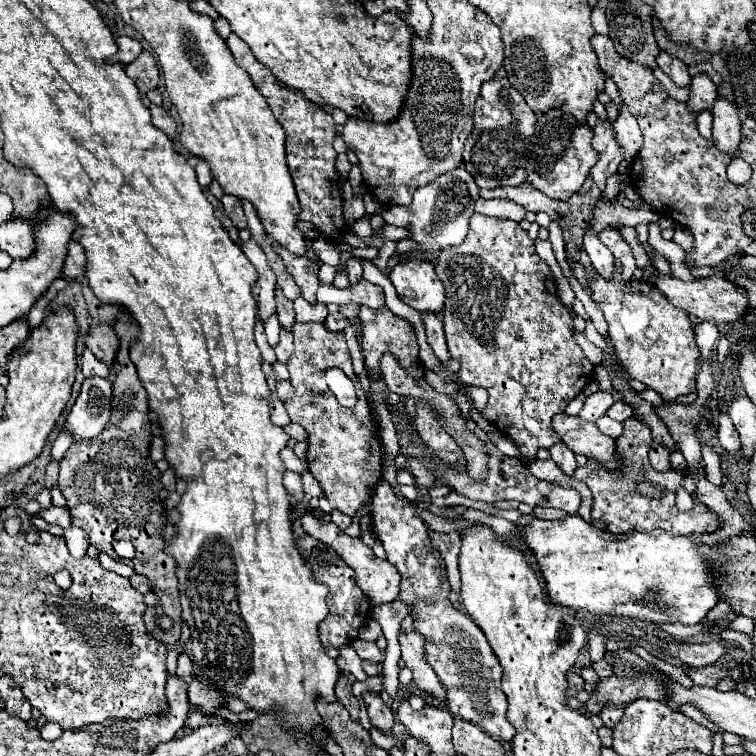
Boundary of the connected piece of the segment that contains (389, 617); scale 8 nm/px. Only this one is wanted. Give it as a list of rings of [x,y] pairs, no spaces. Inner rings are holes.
[[[393,600],[389,604],[379,604],[373,608],[371,612],[373,620],[377,620],[383,628],[383,636],[387,638],[387,652],[385,652],[385,662],[383,662],[383,672],[385,672],[385,690],[389,692],[391,698],[397,696],[399,692],[399,658],[401,658],[401,648],[399,648],[399,628],[401,628],[401,620],[405,616],[409,616],[409,608],[399,602]]]

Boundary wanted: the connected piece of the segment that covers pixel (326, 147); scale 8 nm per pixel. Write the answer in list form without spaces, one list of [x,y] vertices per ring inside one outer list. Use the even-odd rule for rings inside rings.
[[[231,34],[227,38],[227,46],[231,50],[231,54],[235,56],[237,64],[241,68],[247,70],[247,74],[251,76],[251,82],[255,84],[255,88],[265,96],[269,108],[273,110],[273,116],[277,118],[277,122],[285,128],[287,134],[287,144],[285,144],[285,152],[287,152],[287,166],[291,172],[291,178],[295,182],[295,190],[297,190],[297,198],[301,204],[301,212],[297,214],[299,220],[311,222],[319,234],[323,236],[331,236],[331,238],[339,238],[347,232],[347,222],[343,218],[343,198],[339,192],[339,176],[335,170],[335,162],[337,162],[337,152],[333,148],[333,136],[335,136],[335,120],[331,114],[327,114],[325,110],[321,110],[319,104],[311,102],[305,98],[303,92],[297,92],[293,88],[287,88],[285,84],[281,84],[255,56],[253,52],[247,48],[247,44],[237,36]]]

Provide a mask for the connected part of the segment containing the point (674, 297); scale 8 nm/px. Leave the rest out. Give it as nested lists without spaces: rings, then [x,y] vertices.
[[[655,272],[655,280],[657,288],[667,296],[667,300],[681,308],[687,310],[691,316],[701,318],[701,320],[713,320],[713,322],[733,322],[739,320],[743,316],[743,312],[749,312],[751,306],[747,302],[745,290],[735,286],[733,282],[729,282],[725,276],[713,276],[713,278],[699,278],[693,282],[683,282],[679,278],[673,276],[665,276],[661,272]]]

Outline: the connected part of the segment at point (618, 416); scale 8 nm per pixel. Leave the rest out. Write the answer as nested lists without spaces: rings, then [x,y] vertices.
[[[615,402],[609,410],[607,410],[607,416],[617,420],[617,422],[625,422],[629,416],[633,416],[633,408],[629,408],[625,402]]]

